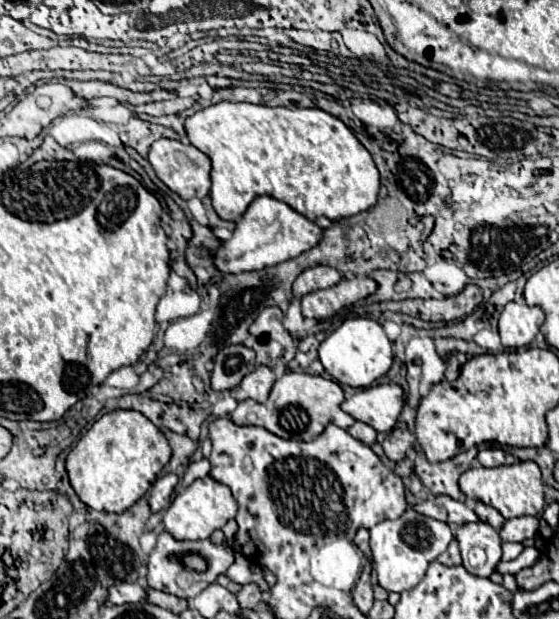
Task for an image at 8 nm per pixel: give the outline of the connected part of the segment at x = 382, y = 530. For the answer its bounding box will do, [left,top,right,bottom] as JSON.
[369,508,453,592]

